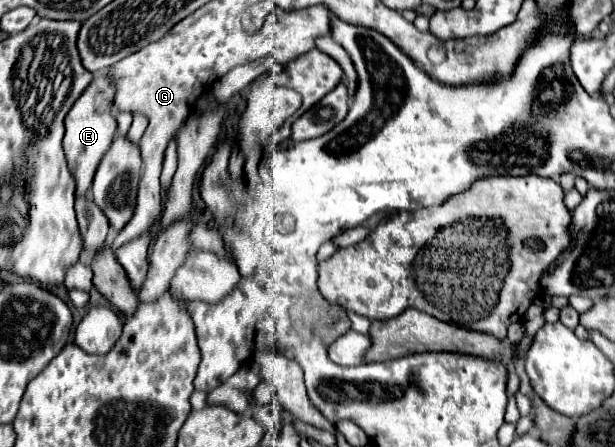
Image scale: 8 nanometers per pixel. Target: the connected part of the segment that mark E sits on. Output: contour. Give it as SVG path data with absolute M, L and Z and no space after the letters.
M96 73L94 81L86 87L86 91L78 97L78 101L72 105L72 109L66 115L64 153L66 153L68 167L76 179L76 195L88 193L94 173L96 173L96 167L98 167L100 159L104 157L104 153L112 145L114 131L116 131L116 119L110 115L112 99L114 99L112 81L108 79L106 73Z

